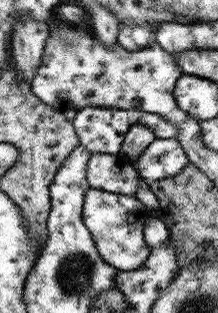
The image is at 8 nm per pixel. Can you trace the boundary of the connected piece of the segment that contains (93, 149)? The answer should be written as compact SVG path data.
M92 107L78 111L72 120L72 125L76 135L80 137L80 145L84 146L91 156L94 154L120 156L122 144L131 126L128 114L118 108L106 107Z

